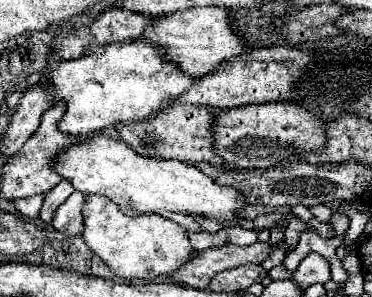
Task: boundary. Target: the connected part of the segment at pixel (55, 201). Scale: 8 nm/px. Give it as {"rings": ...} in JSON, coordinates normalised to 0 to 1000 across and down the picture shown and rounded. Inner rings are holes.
{"rings":[[[159,613],[137,646],[121,653],[121,673],[116,673],[116,694],[110,694],[110,714],[105,714],[105,741],[116,754],[137,754],[142,741],[142,721],[153,714],[153,700],[185,667],[185,653],[196,646],[202,633],[185,620],[185,613]]]}

